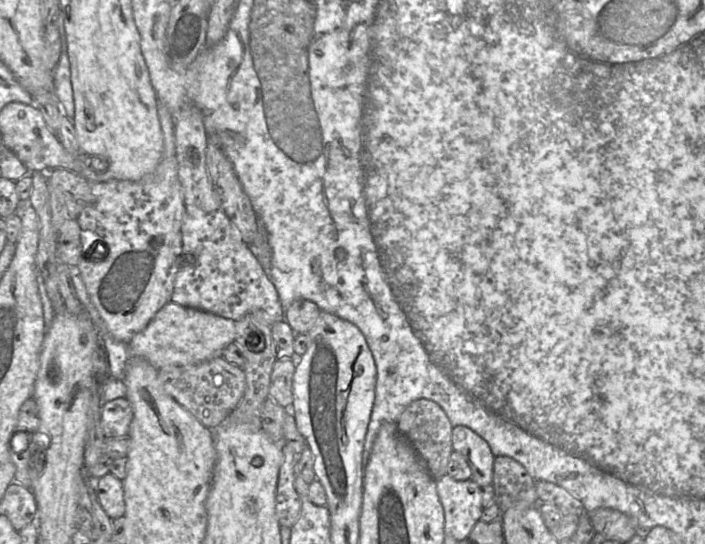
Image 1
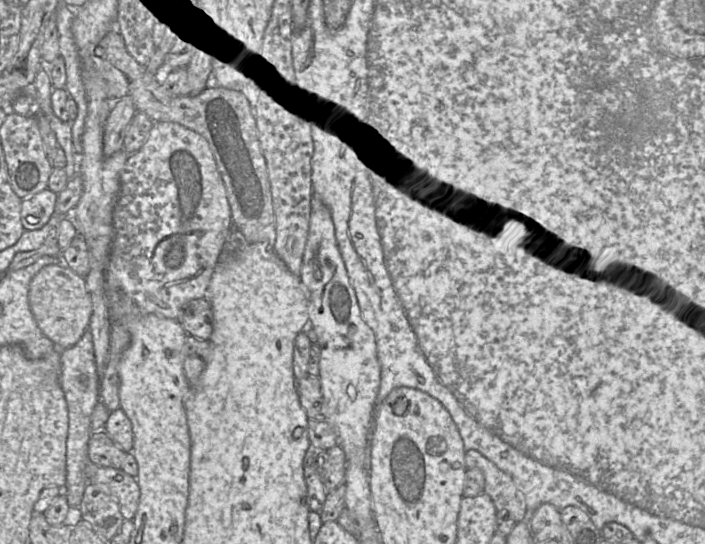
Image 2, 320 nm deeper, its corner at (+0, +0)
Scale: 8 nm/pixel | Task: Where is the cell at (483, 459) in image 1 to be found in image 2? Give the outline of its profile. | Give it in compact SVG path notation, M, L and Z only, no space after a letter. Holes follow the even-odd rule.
M472 449L465 452L465 464L467 468L477 468L482 472L484 493L490 497L497 511L507 511L516 523L524 521L525 498L510 475Z

